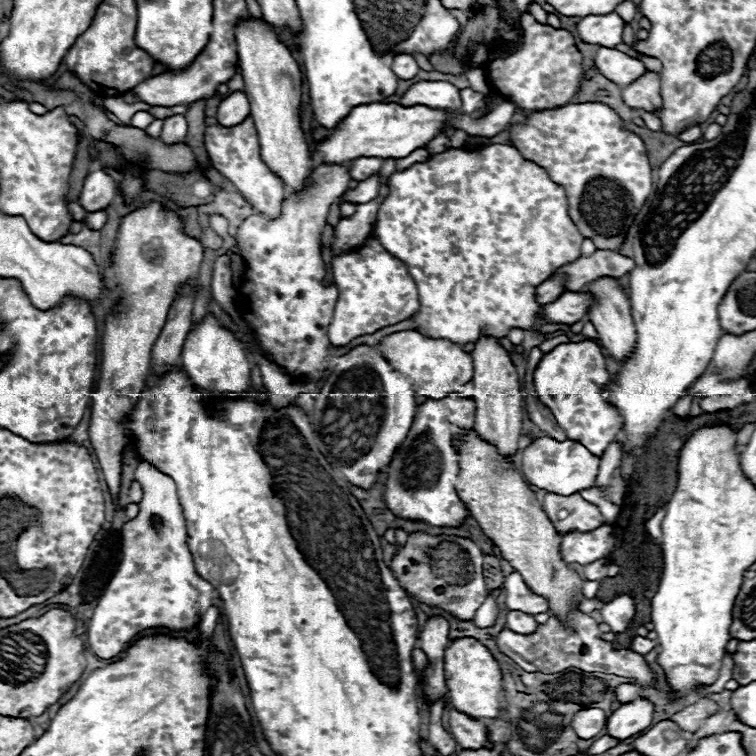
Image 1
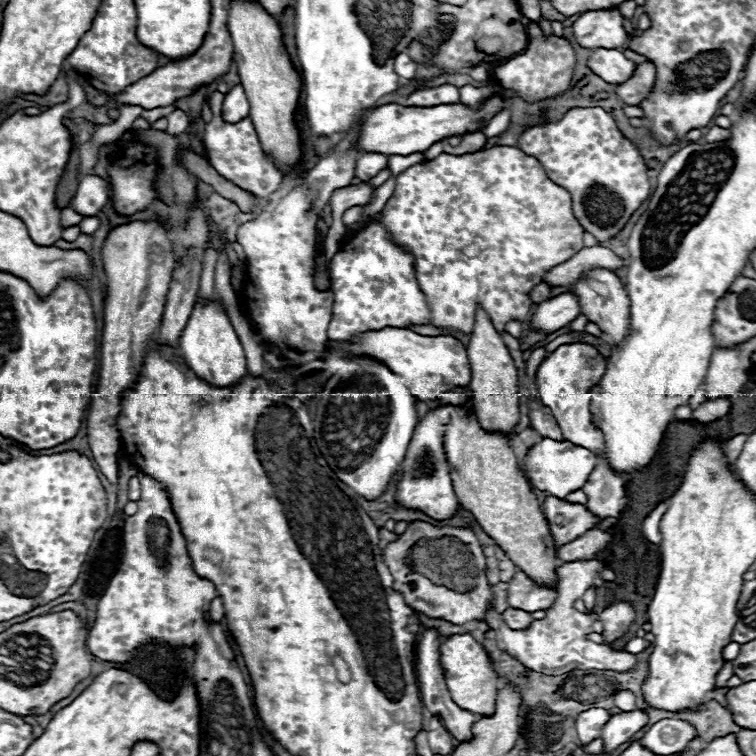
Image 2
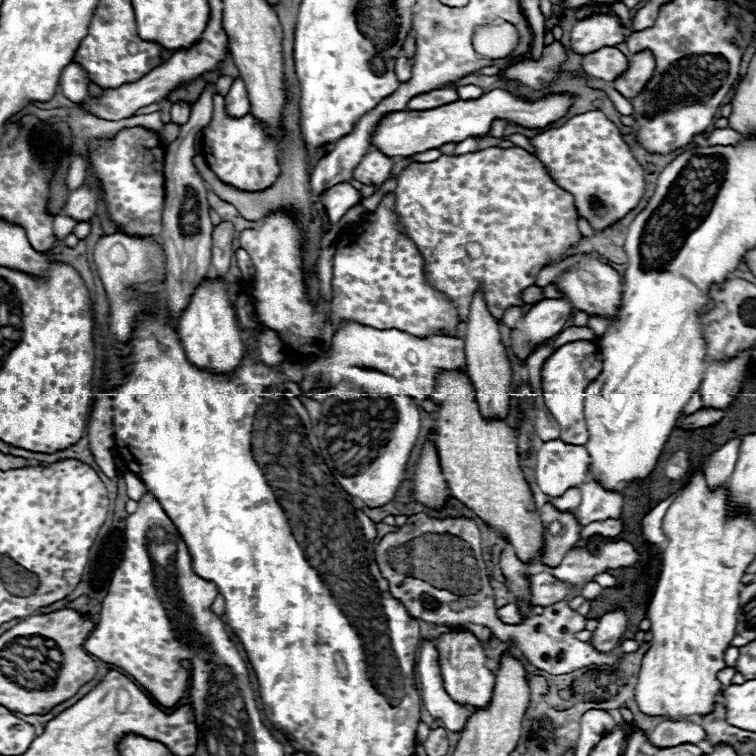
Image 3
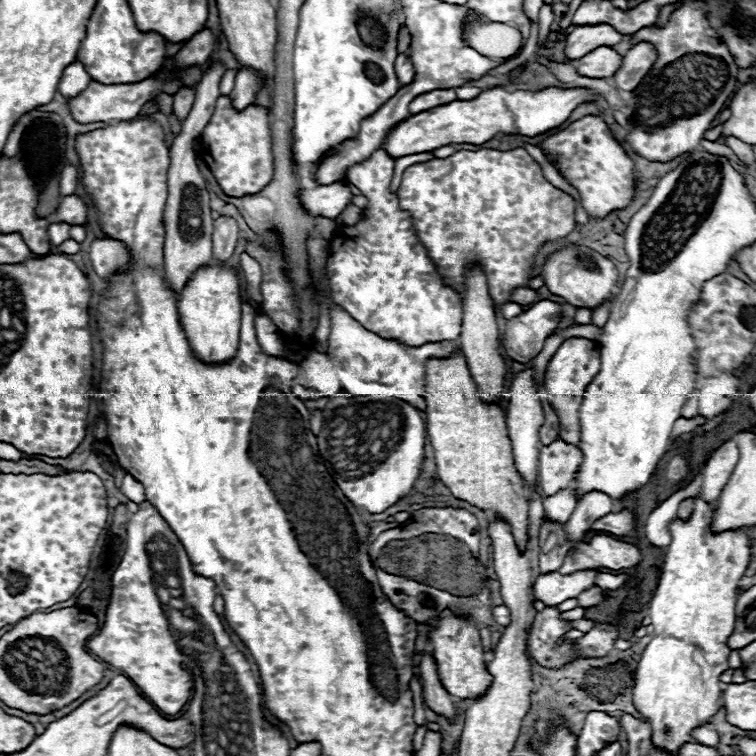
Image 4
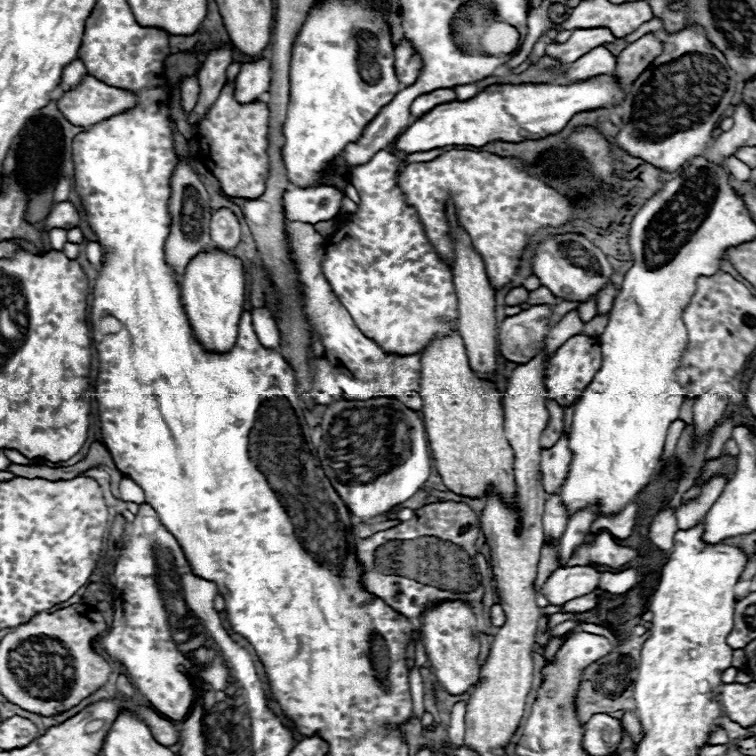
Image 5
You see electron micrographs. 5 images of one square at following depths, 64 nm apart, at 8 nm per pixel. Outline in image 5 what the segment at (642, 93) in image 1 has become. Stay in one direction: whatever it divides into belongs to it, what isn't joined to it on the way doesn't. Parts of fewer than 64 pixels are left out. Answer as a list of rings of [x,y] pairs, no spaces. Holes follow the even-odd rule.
[[[644,34],[628,48],[624,48],[618,54],[618,64],[616,64],[616,78],[620,86],[630,86],[634,80],[638,80],[640,72],[644,72],[644,68],[648,68],[652,60],[660,56],[660,52],[662,44],[654,34]]]

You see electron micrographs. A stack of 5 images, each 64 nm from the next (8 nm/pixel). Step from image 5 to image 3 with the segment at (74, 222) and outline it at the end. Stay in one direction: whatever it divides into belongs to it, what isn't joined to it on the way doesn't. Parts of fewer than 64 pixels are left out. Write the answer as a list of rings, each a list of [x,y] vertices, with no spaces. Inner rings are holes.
[[[82,184],[78,190],[74,190],[68,196],[68,202],[62,212],[76,218],[78,222],[84,222],[94,216],[98,202],[100,202],[100,190],[88,186],[88,184]]]

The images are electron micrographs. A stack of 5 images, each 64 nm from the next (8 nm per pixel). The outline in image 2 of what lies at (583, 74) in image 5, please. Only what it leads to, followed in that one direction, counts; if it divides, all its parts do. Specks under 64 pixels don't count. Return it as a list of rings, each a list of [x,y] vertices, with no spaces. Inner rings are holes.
[[[598,48],[598,50],[594,50],[594,54],[588,60],[588,66],[590,66],[592,72],[596,72],[602,80],[608,80],[610,84],[622,84],[636,70],[636,62],[628,60],[616,48]]]

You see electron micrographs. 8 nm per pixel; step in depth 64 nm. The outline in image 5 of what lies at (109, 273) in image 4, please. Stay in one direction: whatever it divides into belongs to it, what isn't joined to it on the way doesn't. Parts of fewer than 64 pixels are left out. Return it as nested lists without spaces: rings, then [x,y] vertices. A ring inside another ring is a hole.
[[[90,242],[90,244],[86,246],[86,256],[88,256],[88,260],[94,264],[94,268],[96,268],[96,270],[100,270],[100,268],[102,268],[104,250],[102,250],[102,246],[100,246],[98,242]]]

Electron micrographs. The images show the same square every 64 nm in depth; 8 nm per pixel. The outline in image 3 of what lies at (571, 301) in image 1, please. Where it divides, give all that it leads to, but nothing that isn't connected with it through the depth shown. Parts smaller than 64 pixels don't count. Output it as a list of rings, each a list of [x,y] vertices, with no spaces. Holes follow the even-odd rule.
[[[544,298],[536,302],[510,334],[514,354],[526,360],[540,342],[556,336],[564,328],[572,310],[574,306],[564,298]]]

